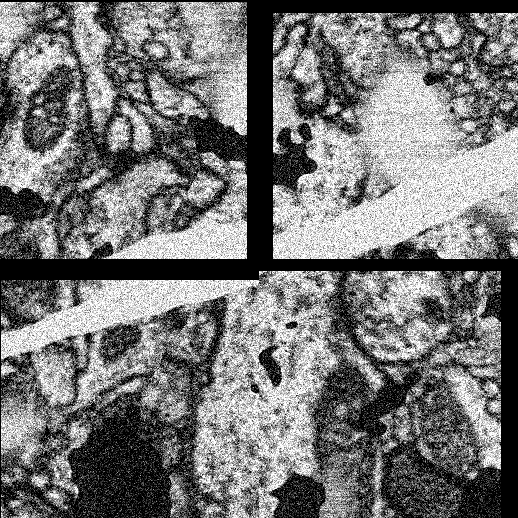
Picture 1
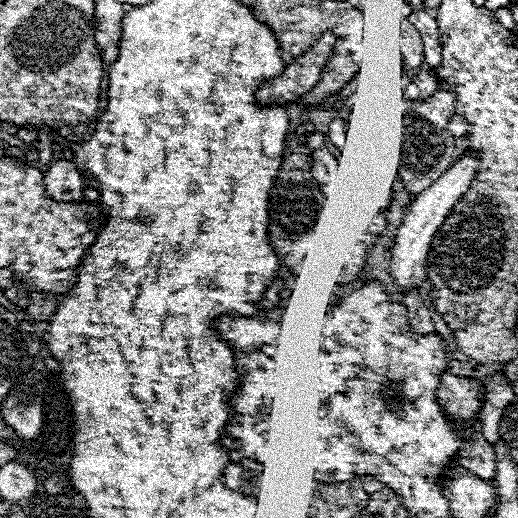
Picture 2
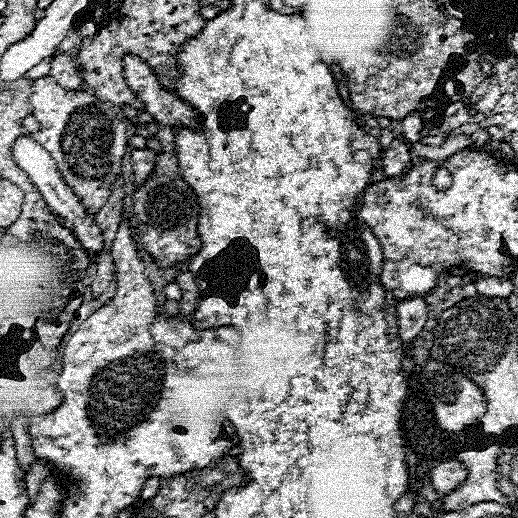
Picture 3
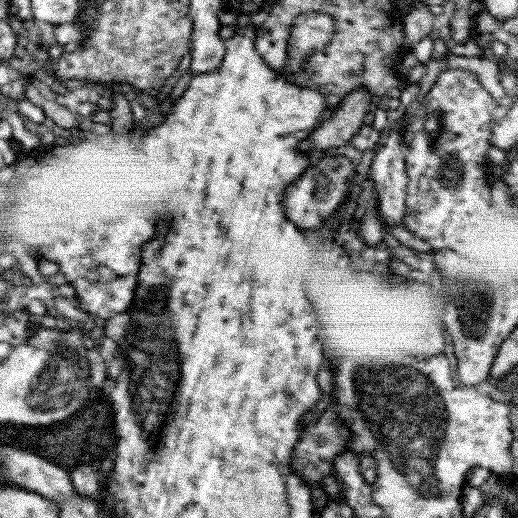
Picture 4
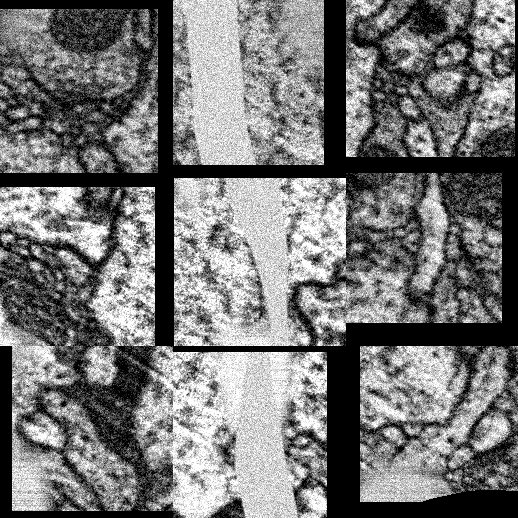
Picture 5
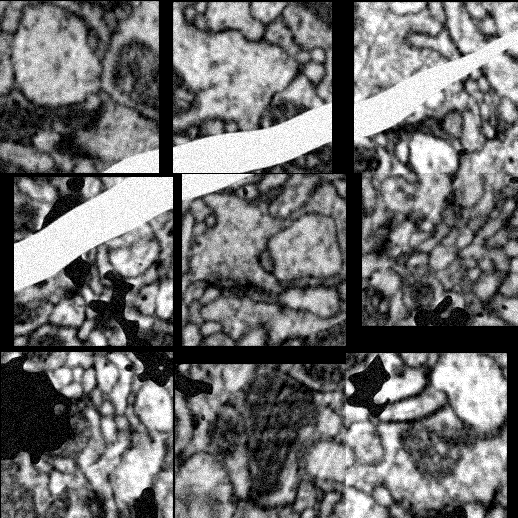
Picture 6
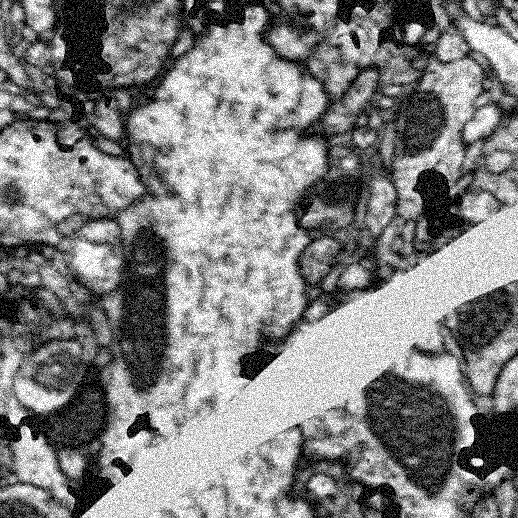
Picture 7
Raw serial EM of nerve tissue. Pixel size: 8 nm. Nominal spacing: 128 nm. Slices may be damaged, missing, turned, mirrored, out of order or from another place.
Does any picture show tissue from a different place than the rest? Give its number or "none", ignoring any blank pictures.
6

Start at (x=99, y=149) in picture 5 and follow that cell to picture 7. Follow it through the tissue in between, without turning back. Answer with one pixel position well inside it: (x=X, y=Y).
(x=105, y=119)

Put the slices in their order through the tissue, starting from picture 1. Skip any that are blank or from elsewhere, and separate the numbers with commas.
1, 4, 7, 3, 2, 5

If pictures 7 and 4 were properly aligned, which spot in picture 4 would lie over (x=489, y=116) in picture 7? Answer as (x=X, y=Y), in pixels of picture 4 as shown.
(x=502, y=137)

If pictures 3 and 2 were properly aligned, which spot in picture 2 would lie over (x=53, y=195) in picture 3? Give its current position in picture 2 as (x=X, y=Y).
(x=466, y=190)

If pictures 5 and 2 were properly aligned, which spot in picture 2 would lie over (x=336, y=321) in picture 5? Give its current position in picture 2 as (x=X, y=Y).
(x=260, y=349)

